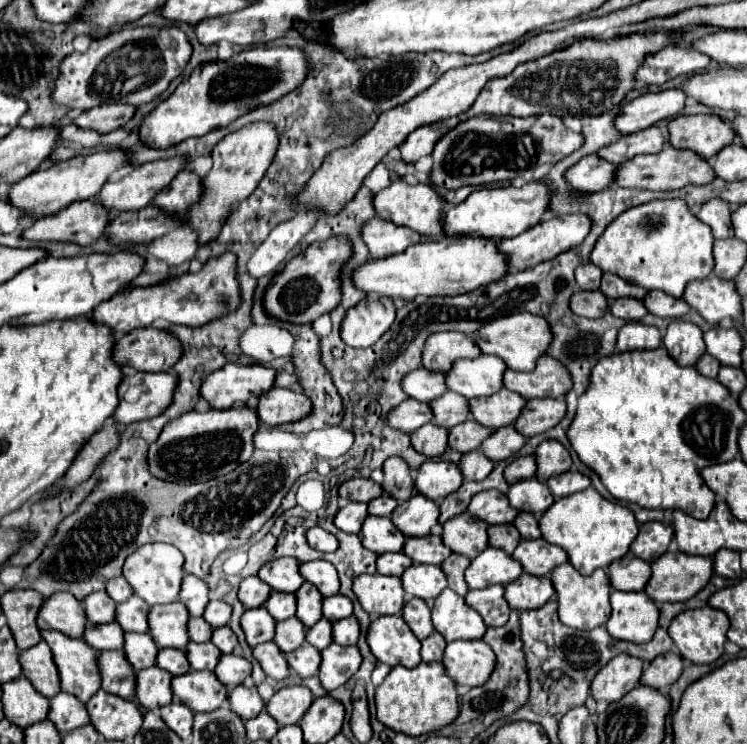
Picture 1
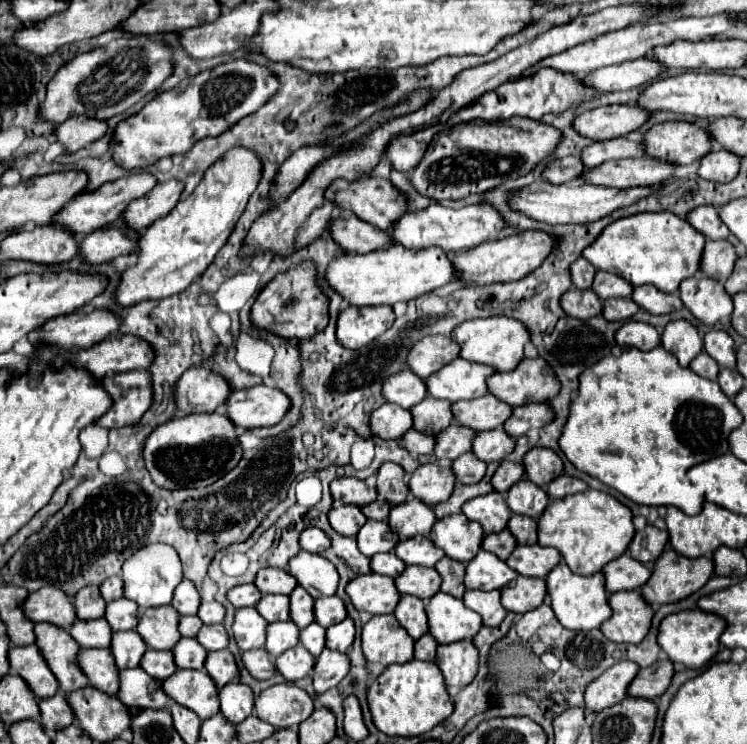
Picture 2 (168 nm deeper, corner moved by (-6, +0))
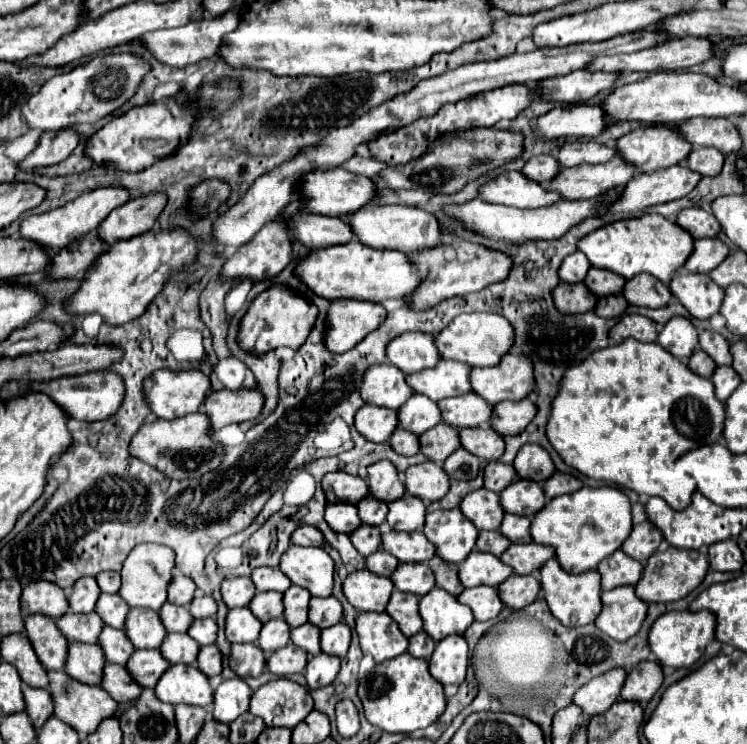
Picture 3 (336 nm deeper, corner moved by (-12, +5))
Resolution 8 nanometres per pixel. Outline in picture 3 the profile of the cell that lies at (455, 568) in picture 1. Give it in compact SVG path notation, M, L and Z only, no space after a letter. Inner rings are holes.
M432 558L428 562L430 570L434 572L436 576L436 586L450 592L452 596L458 596L460 590L464 590L464 586L460 586L460 580L458 580L458 566L456 564L446 564L446 562L440 562L440 558Z

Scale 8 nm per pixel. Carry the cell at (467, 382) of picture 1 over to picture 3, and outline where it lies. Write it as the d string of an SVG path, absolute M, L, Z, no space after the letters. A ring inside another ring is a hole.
M438 362L434 368L426 368L414 374L406 374L406 384L416 392L424 394L430 400L438 402L440 398L468 394L468 366L460 362Z

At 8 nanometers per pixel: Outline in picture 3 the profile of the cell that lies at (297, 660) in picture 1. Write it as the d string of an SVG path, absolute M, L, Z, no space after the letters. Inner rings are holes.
M292 644L272 652L266 658L266 670L276 676L290 676L302 672L306 664L308 664L308 656L302 650L296 650L296 646Z

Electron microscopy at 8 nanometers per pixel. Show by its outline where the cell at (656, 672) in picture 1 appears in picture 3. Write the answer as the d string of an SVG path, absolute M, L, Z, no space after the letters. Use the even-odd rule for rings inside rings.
M644 660L628 672L620 698L628 700L628 702L646 704L658 692L662 680L664 680L662 666L658 662Z

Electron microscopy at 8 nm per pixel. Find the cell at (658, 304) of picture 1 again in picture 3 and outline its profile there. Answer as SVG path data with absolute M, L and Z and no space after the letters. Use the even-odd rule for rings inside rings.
M638 274L626 280L622 296L628 304L646 308L662 308L672 298L668 286L662 284L658 278L652 278L652 274Z

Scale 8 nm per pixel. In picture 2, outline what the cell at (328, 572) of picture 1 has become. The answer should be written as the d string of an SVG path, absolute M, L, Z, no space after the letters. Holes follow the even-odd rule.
M300 551L288 563L288 573L298 579L298 583L314 597L328 597L334 595L338 589L338 571L336 567L324 559L322 555Z

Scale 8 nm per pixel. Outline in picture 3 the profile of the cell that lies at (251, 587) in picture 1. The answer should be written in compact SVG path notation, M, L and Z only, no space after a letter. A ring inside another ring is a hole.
M226 578L220 586L220 592L228 608L240 608L248 606L252 596L256 594L256 588L252 586L250 578Z

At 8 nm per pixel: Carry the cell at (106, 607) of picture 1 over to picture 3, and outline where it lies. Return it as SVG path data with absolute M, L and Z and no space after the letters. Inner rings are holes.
M82 576L74 582L72 594L68 598L70 610L72 612L82 612L82 610L94 610L96 598L100 596L100 588L92 576Z

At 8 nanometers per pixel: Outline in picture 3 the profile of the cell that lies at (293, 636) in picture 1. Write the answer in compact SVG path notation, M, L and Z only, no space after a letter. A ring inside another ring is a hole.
M274 618L266 624L262 624L260 636L258 636L258 646L262 652L268 656L276 652L278 648L284 648L290 642L290 626L282 618Z

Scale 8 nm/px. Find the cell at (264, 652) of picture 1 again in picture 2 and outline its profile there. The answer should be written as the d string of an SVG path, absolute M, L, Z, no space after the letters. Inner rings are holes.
M264 649L244 651L242 663L256 679L270 679L276 673L276 663L272 661L272 657Z

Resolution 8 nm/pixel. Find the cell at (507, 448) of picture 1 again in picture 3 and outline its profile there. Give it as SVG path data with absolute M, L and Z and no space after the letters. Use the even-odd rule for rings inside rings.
M460 428L458 436L462 448L480 460L492 462L504 454L504 438L492 428Z

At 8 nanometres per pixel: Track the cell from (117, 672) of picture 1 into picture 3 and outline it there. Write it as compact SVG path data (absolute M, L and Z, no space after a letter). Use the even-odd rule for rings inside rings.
M70 642L68 644L68 658L64 664L64 672L78 682L84 684L100 684L100 670L104 668L104 654L100 654L100 646L84 644L84 642Z

